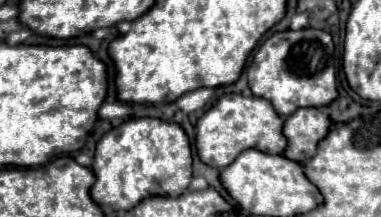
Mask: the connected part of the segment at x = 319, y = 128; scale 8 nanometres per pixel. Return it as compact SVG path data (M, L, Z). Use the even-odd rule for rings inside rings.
M301 108L285 118L283 134L289 140L283 156L305 164L317 152L317 144L329 134L331 118L327 108Z

